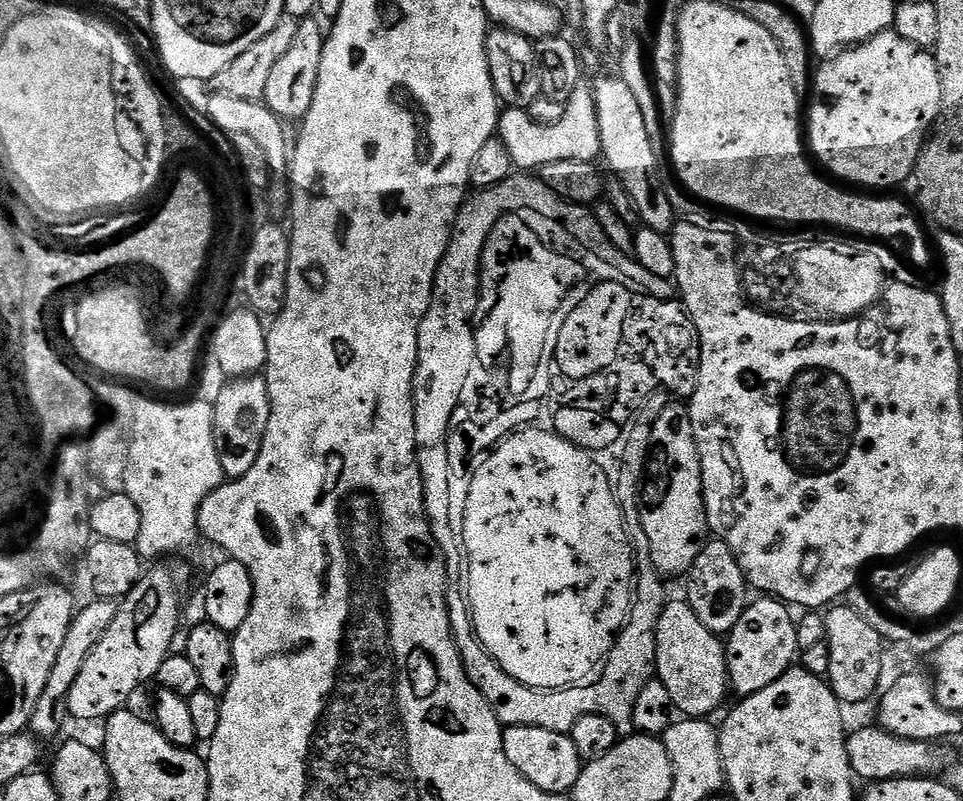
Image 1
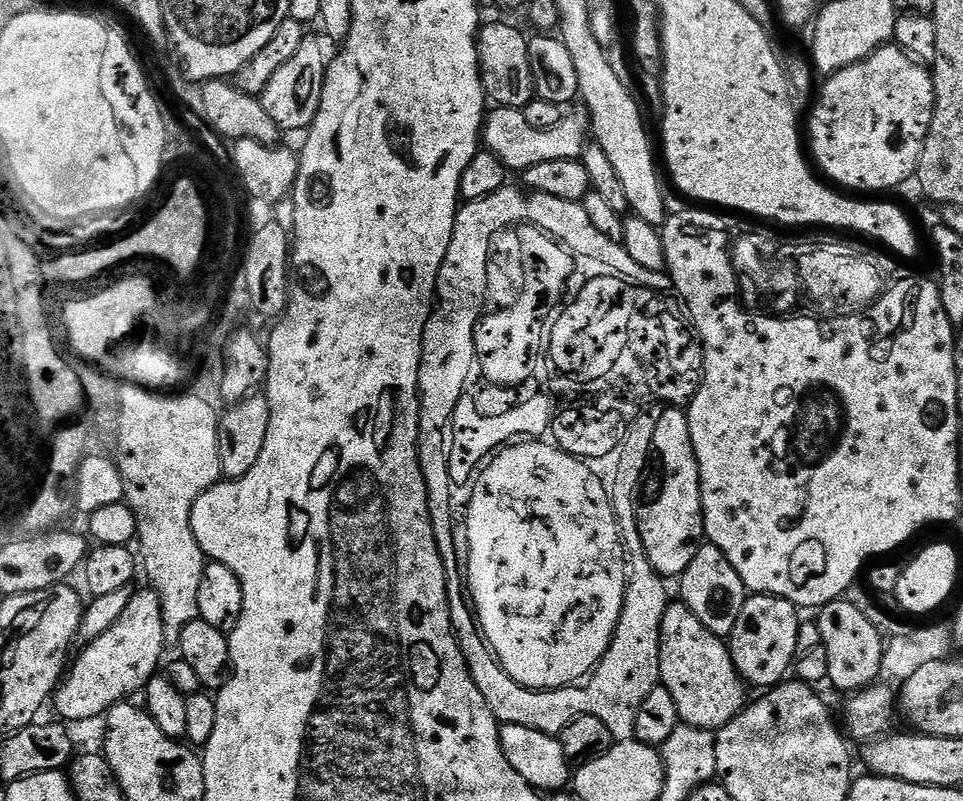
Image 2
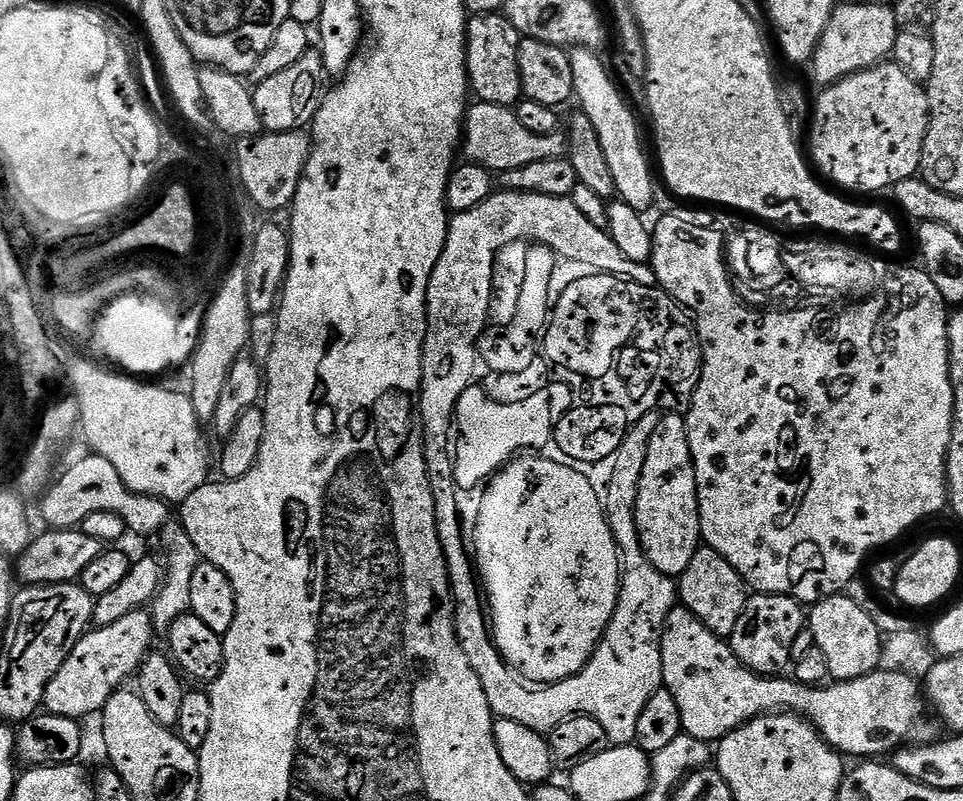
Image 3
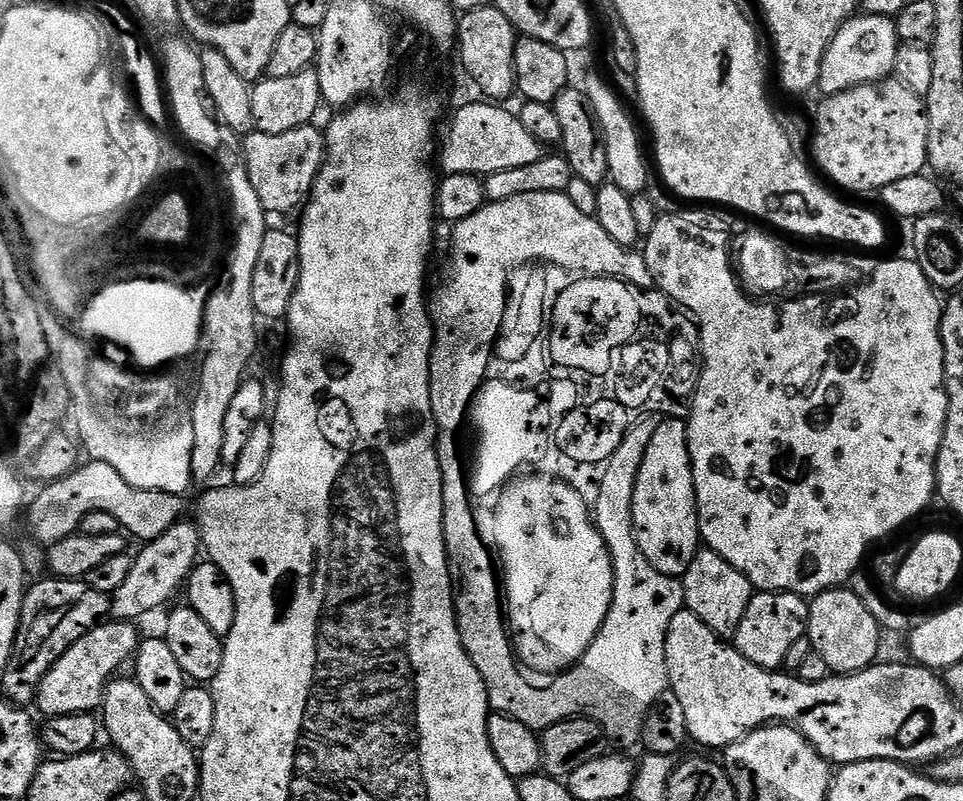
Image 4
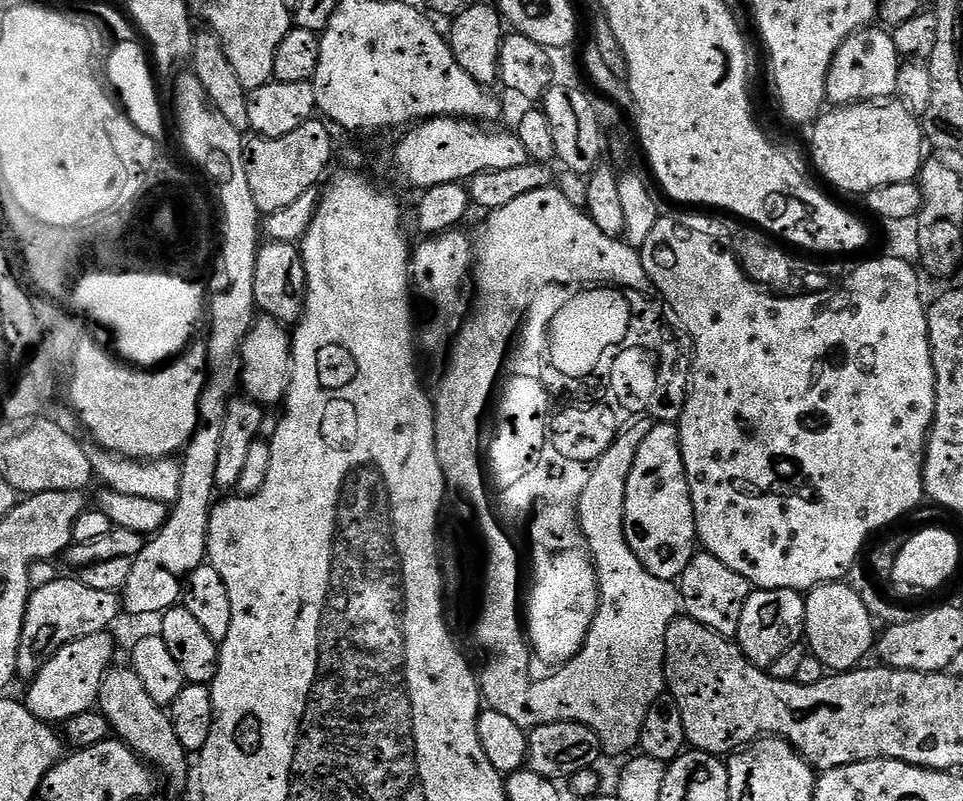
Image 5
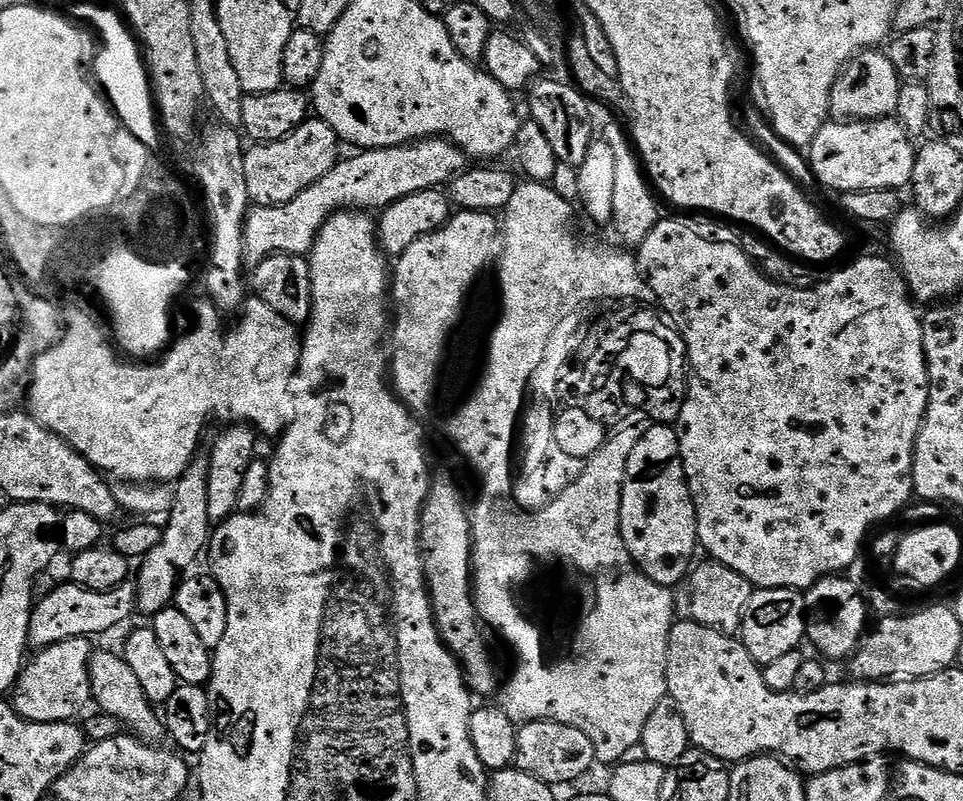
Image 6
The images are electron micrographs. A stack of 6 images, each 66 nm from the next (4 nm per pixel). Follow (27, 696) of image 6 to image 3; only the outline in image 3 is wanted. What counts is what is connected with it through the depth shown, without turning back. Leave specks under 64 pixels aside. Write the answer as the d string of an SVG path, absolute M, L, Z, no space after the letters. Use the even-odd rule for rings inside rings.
M141 610L118 618L105 628L93 627L70 650L70 658L62 662L62 670L46 686L43 707L59 716L85 718L103 713L106 702L121 687L123 680L137 675L140 663L153 651L153 616L151 611Z

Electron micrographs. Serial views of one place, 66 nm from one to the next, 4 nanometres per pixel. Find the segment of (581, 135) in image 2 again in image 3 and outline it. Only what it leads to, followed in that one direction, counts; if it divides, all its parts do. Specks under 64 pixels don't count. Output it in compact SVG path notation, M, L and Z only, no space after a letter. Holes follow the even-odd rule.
M476 102L469 107L466 113L464 135L462 137L462 152L463 155L468 155L465 157L471 163L481 164L483 168L490 169L493 174L503 174L514 170L518 166L530 166L530 162L542 162L542 158L558 158L559 156L564 156L566 152L566 140L560 134L539 136L530 130L526 130L526 126L522 126L522 122L518 122L516 113L512 108L503 108L502 106Z

